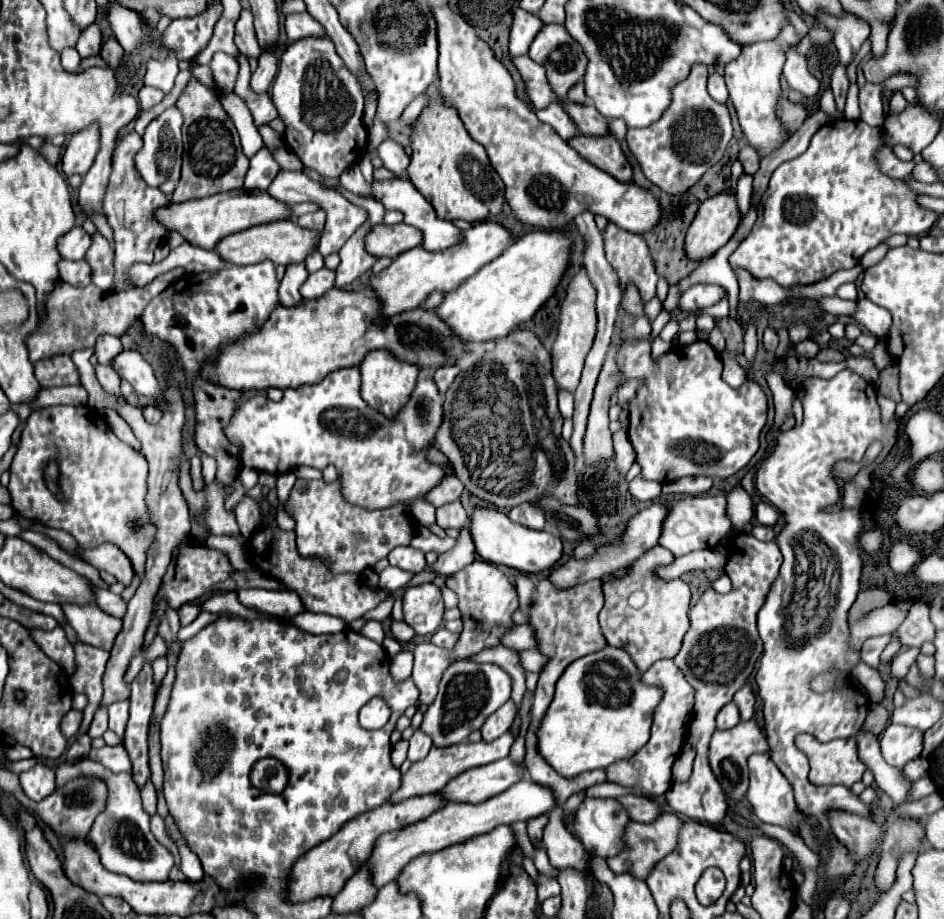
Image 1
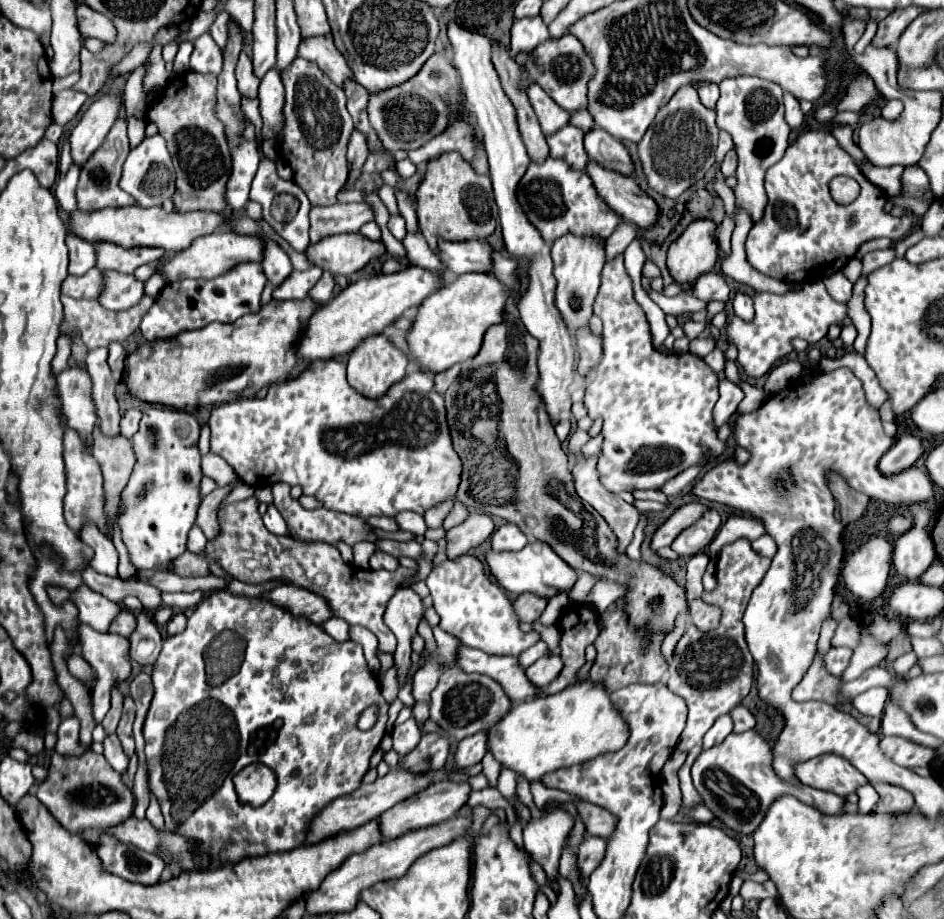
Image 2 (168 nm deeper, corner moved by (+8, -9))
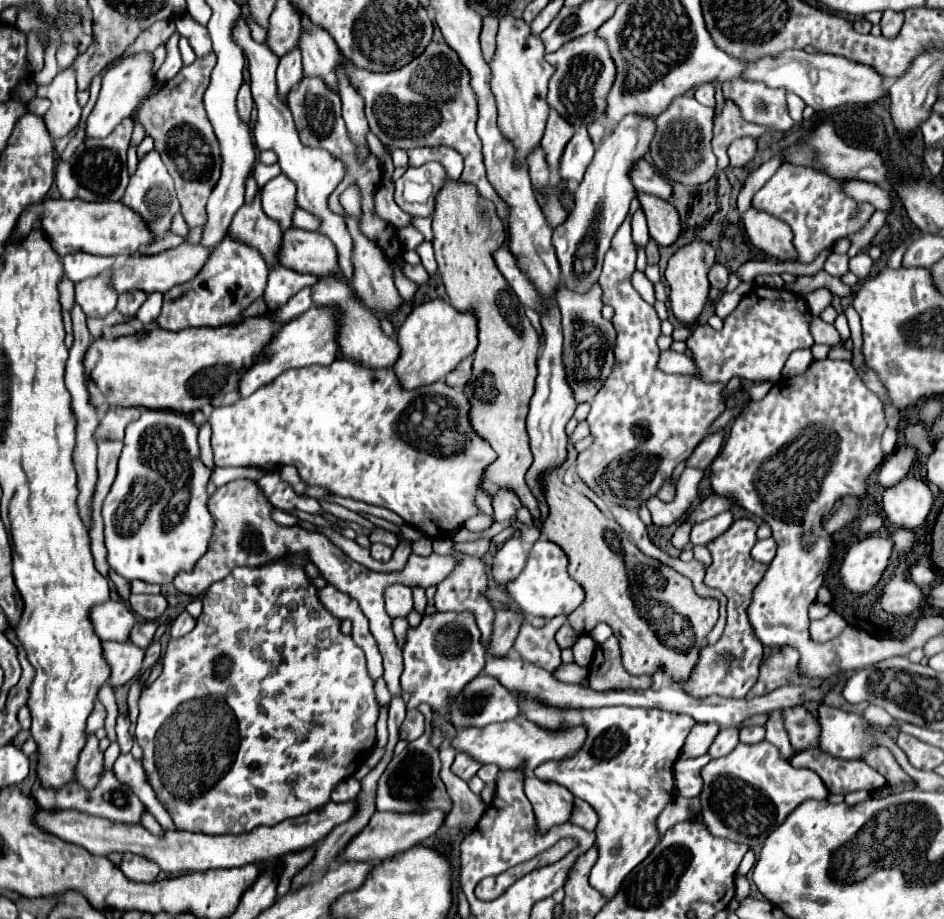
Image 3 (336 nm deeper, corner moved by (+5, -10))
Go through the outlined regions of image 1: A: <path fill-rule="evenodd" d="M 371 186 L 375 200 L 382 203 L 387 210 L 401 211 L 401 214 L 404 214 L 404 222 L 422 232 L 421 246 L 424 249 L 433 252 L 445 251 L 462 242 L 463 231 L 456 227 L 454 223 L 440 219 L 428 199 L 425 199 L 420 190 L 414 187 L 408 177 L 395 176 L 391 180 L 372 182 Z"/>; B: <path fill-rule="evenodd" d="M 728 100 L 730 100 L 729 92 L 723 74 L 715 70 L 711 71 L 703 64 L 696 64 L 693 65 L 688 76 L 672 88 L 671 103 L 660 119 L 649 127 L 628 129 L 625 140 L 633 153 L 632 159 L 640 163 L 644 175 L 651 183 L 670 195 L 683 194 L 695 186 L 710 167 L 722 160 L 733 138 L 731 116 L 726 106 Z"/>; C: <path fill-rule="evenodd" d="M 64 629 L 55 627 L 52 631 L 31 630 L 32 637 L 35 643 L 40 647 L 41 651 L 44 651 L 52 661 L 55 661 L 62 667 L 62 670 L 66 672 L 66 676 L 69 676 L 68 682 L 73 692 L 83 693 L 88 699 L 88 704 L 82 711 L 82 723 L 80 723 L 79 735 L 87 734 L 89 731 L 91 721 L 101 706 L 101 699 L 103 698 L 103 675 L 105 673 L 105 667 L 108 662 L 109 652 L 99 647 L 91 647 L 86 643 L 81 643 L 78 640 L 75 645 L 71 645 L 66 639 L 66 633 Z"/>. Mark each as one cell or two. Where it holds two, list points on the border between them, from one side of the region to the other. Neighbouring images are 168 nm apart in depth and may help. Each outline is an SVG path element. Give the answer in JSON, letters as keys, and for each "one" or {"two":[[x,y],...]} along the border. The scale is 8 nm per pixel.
{"A":"one","B":{"two":[[710,70],[706,79],[707,92],[716,101],[725,104]]},"C":{"two":[[73,646],[75,668],[69,676]]}}

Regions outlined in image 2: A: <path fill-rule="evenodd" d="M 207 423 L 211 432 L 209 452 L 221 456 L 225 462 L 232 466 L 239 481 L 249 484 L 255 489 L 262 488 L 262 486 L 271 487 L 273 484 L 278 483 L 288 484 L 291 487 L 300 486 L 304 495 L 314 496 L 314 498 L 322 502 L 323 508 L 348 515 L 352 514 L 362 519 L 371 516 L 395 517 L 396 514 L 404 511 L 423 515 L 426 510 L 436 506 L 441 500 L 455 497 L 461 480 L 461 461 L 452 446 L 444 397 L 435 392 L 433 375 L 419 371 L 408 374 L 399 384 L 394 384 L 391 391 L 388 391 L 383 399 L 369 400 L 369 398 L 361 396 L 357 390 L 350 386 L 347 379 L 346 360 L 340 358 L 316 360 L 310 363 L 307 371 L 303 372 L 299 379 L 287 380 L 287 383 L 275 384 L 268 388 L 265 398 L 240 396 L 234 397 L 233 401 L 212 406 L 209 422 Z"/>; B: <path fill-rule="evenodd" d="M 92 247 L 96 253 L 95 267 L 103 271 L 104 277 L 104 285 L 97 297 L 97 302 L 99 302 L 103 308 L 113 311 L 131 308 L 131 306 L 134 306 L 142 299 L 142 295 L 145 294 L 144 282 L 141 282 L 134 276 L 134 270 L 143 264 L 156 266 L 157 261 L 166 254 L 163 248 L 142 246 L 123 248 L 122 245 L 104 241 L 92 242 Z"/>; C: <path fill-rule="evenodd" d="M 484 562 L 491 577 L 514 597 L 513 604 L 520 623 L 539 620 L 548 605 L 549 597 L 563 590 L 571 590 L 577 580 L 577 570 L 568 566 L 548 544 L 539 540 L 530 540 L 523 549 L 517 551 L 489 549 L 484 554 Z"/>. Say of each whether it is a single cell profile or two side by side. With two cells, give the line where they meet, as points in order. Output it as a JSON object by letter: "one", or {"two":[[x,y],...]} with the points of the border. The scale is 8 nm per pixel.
{"A":"one","B":{"two":[[102,270],[113,268],[118,271],[133,273]]},"C":{"two":[[513,596],[525,591],[532,591],[548,597]]}}

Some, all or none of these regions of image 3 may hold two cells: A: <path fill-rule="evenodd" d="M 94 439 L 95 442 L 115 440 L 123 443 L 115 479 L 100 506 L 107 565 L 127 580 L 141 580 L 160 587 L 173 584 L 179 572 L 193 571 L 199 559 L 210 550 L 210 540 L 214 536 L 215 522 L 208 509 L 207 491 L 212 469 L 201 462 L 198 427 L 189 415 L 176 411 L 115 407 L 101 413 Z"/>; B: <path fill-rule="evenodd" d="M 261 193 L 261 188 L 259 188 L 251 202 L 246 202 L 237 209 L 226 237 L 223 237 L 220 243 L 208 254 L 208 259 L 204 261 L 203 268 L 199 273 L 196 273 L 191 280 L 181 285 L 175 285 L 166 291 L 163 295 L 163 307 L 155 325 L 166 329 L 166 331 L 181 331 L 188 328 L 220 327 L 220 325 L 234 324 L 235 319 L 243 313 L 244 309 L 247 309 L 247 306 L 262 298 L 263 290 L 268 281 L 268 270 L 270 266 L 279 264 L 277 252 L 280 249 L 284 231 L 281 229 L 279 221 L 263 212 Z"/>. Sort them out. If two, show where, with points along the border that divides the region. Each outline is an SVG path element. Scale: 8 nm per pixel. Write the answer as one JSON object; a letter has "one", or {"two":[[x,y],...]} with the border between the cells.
{"A":{"two":[[142,409],[138,417],[124,428],[122,440]]},"B":{"two":[[227,234],[231,233],[247,244],[252,245],[269,266]]}}

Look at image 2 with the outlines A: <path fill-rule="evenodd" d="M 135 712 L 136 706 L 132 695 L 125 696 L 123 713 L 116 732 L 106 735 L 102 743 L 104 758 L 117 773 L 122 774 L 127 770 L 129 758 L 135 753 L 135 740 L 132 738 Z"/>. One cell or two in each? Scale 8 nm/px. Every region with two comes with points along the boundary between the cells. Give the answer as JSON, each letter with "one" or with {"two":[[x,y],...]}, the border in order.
{"A":{"two":[[115,733],[119,739],[122,751],[128,759]]}}

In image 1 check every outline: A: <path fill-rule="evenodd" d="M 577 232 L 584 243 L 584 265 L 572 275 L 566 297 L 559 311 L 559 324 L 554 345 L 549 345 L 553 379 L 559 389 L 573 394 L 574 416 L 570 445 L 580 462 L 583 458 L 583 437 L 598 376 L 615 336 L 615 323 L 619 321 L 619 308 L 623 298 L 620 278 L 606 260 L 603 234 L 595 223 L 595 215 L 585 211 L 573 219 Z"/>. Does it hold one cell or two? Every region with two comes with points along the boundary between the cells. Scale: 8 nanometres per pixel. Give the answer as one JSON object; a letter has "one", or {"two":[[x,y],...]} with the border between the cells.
{"A":{"two":[[583,266],[596,291],[597,321],[595,335],[573,394]]}}

